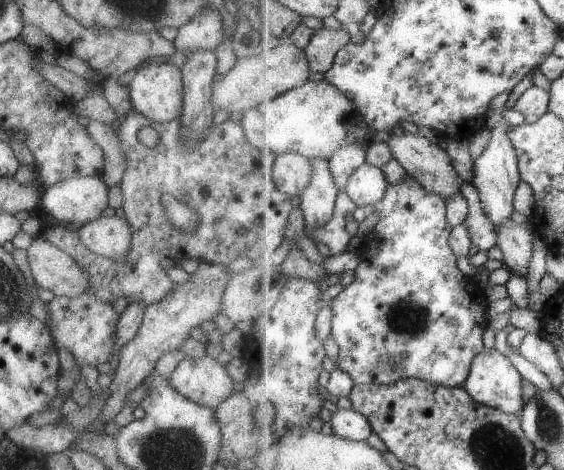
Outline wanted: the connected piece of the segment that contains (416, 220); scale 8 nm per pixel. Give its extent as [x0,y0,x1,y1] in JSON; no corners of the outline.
[331,174,490,388]

